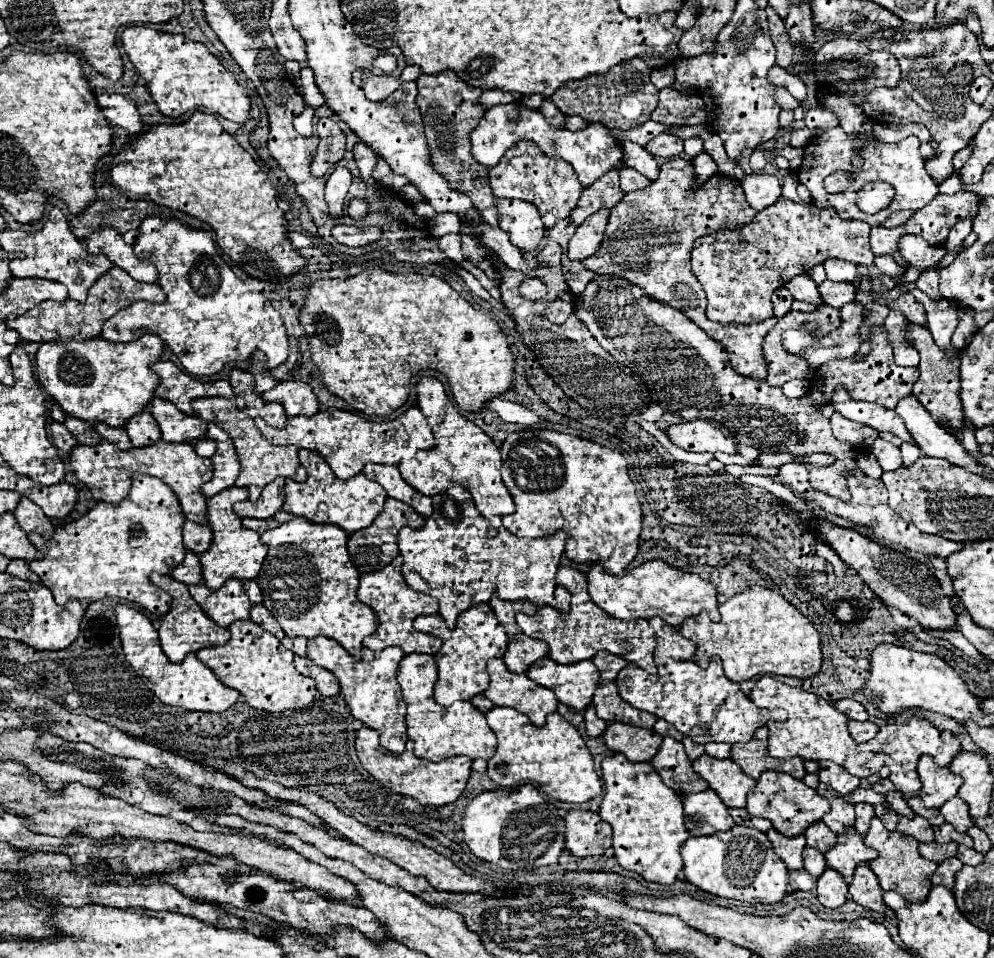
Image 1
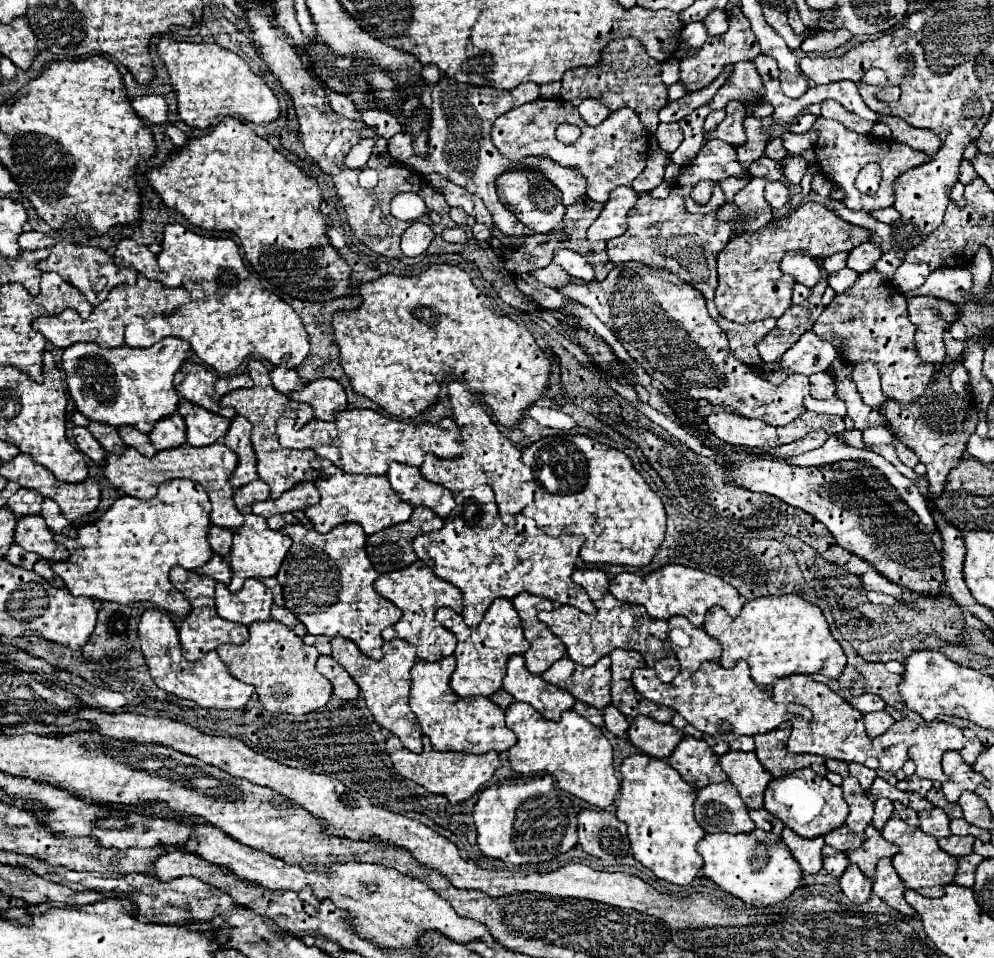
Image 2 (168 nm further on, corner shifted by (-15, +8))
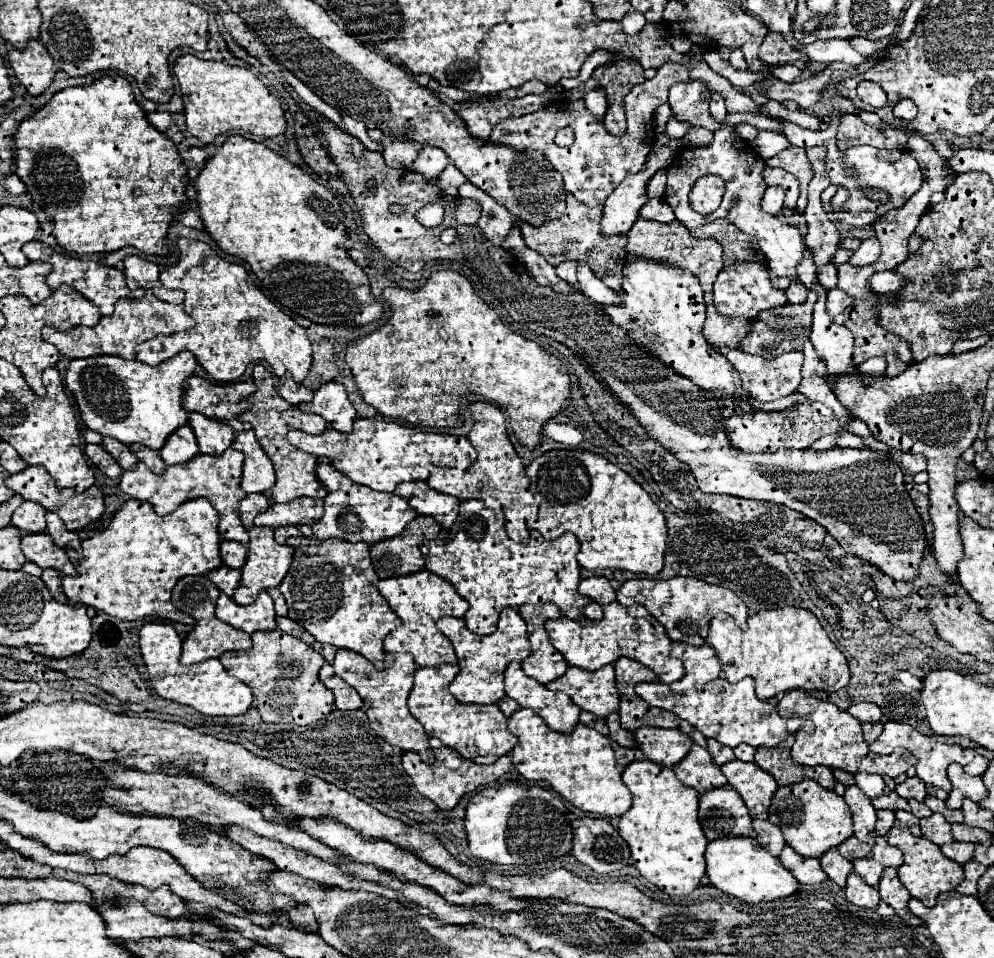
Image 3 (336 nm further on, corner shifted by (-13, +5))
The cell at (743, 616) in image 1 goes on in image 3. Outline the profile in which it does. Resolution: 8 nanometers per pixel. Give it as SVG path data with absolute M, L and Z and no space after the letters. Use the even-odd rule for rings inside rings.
M784 607L760 611L748 617L746 631L742 631L730 615L718 613L714 623L710 623L706 643L716 651L726 679L738 683L744 677L752 677L760 699L770 699L792 689L802 689L806 695L816 691L834 693L850 681L846 657L828 639L828 633L818 623L816 615L806 609Z

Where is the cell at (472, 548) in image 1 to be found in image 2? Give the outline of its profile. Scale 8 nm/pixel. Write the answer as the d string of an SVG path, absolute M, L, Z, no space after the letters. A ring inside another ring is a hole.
M486 484L458 492L456 514L444 522L442 530L416 536L414 552L434 576L460 588L464 600L462 616L468 626L478 626L496 598L514 598L520 592L530 592L558 604L570 604L586 614L596 612L586 590L570 578L584 542L582 536L548 536L532 518L524 516L516 518L516 526L502 526L494 492Z

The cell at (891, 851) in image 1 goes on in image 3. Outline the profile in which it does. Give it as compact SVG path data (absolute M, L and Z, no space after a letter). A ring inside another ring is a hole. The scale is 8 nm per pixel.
M896 823L894 829L888 833L888 843L898 847L902 853L904 853L904 865L898 869L898 875L900 875L900 881L904 883L904 887L910 891L912 897L920 899L926 907L932 907L936 903L936 897L942 893L942 891L954 891L962 879L964 879L964 871L958 863L950 861L938 845L930 843L926 837L914 837L908 829L908 825L902 825L902 823Z

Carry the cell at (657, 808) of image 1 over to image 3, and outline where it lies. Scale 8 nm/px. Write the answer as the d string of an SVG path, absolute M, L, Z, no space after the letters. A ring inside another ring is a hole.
M634 761L626 767L622 773L622 781L630 789L634 803L628 809L626 815L620 817L618 831L624 837L624 841L630 847L634 867L640 871L642 877L646 877L650 883L654 883L660 891L668 895L690 895L704 877L706 863L704 863L704 849L708 845L708 839L704 837L704 831L698 823L698 791L680 783L678 777L670 767L664 767L654 761Z

